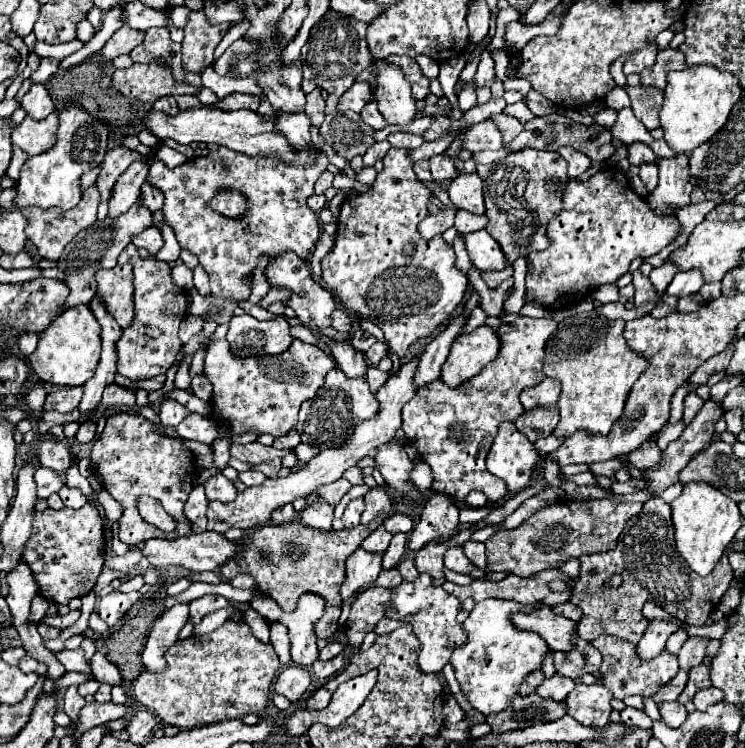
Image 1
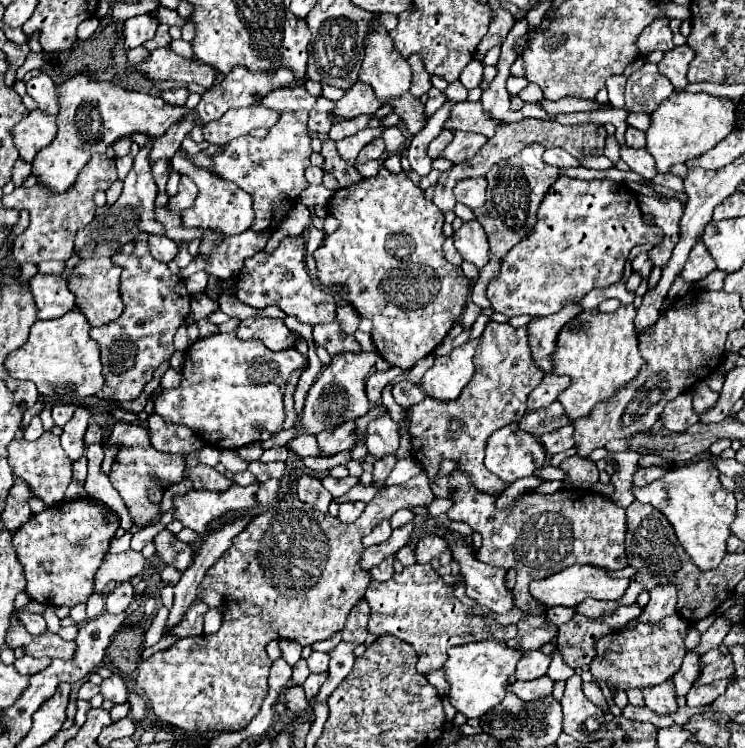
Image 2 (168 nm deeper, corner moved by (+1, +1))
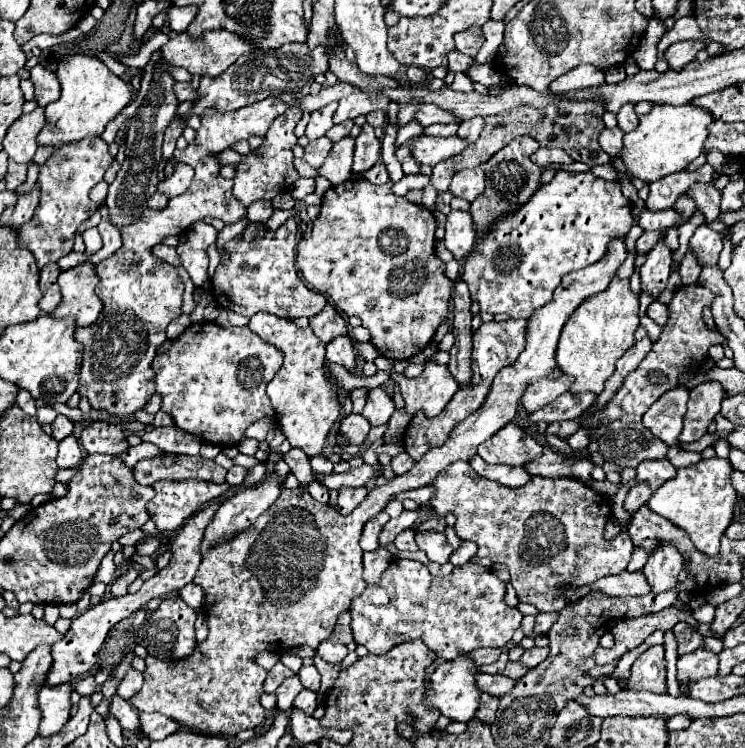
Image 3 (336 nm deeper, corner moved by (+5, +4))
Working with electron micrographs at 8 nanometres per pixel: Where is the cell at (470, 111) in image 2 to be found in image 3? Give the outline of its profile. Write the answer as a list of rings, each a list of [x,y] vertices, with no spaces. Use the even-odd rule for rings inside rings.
[[[423,104],[421,110],[415,114],[415,120],[421,122],[423,126],[431,126],[431,124],[439,124],[439,122],[459,122],[459,118],[435,104]]]

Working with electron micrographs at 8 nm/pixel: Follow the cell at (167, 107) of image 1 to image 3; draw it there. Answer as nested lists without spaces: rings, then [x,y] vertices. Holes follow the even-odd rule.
[[[177,82],[177,84],[175,84],[175,94],[177,94],[177,100],[179,100],[179,102],[185,102],[185,100],[191,102],[193,98],[197,98],[197,92],[191,90],[187,82]]]

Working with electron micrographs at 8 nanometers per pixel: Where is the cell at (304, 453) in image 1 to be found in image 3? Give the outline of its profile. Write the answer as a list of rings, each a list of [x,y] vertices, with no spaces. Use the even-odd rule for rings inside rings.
[[[349,414],[347,418],[341,420],[341,426],[339,426],[337,434],[345,436],[349,440],[349,444],[359,446],[367,438],[369,430],[371,430],[371,426],[361,414]]]

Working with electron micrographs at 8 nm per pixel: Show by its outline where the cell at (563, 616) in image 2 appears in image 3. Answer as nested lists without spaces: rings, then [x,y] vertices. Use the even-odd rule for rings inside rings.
[[[549,612],[549,614],[537,614],[535,616],[535,632],[537,634],[543,634],[543,632],[547,632],[555,622],[557,622],[557,618],[559,618],[559,614],[557,612]]]

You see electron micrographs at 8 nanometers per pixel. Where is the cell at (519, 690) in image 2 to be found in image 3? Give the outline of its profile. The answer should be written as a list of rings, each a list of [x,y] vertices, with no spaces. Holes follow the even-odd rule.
[[[481,674],[477,676],[477,686],[481,686],[483,692],[489,692],[493,696],[503,696],[503,694],[509,694],[515,686],[517,686],[519,680],[513,680],[509,676],[503,676],[503,674],[497,674],[497,676],[491,676],[491,674]]]

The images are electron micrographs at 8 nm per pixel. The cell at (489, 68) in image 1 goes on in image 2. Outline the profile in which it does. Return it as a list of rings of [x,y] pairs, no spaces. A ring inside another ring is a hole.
[[[473,59],[459,75],[459,81],[467,87],[467,89],[475,89],[481,85],[481,75],[483,75],[483,63]]]

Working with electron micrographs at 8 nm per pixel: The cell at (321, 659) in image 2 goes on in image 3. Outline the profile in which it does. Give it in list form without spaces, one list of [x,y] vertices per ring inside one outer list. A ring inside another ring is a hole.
[[[311,664],[311,666],[303,666],[299,670],[299,678],[301,678],[301,684],[305,688],[311,688],[311,690],[319,690],[319,682],[321,682],[321,674],[317,672],[317,668]]]

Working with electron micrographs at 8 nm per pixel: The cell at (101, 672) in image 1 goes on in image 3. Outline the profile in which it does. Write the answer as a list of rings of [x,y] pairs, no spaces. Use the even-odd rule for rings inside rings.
[[[115,694],[111,698],[111,708],[109,712],[119,720],[119,724],[125,728],[125,730],[133,730],[137,732],[137,712],[133,710],[133,706],[127,702],[127,700],[121,700],[119,694]]]

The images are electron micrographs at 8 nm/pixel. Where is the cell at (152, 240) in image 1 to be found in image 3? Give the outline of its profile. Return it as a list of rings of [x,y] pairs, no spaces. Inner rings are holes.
[[[157,244],[157,246],[153,248],[153,254],[155,254],[157,258],[161,258],[163,262],[171,264],[171,266],[179,266],[179,264],[181,264],[181,262],[179,262],[179,258],[177,258],[177,252],[175,252],[175,248],[173,248],[173,246]]]

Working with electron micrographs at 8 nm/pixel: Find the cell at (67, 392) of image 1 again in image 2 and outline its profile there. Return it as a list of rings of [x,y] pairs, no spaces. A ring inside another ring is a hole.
[[[53,405],[53,421],[57,427],[65,427],[65,423],[73,417],[75,405]]]

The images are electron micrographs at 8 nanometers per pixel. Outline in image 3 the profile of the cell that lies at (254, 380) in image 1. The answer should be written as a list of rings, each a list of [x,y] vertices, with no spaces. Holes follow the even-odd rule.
[[[199,322],[191,324],[179,338],[173,340],[167,354],[161,354],[153,362],[155,392],[163,398],[161,410],[173,418],[177,428],[193,434],[201,442],[215,446],[235,446],[245,438],[245,430],[259,418],[275,416],[275,410],[265,394],[265,386],[273,380],[283,364],[283,352],[263,342],[247,326],[221,328],[217,324]]]

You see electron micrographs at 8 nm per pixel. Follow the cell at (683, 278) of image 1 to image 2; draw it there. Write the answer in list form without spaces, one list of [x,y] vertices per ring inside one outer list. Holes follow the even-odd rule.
[[[697,241],[689,253],[689,259],[687,259],[681,275],[685,281],[697,283],[715,269],[717,269],[717,263],[713,261],[713,257],[709,257],[709,251],[705,249],[705,245],[701,245],[701,241]]]

